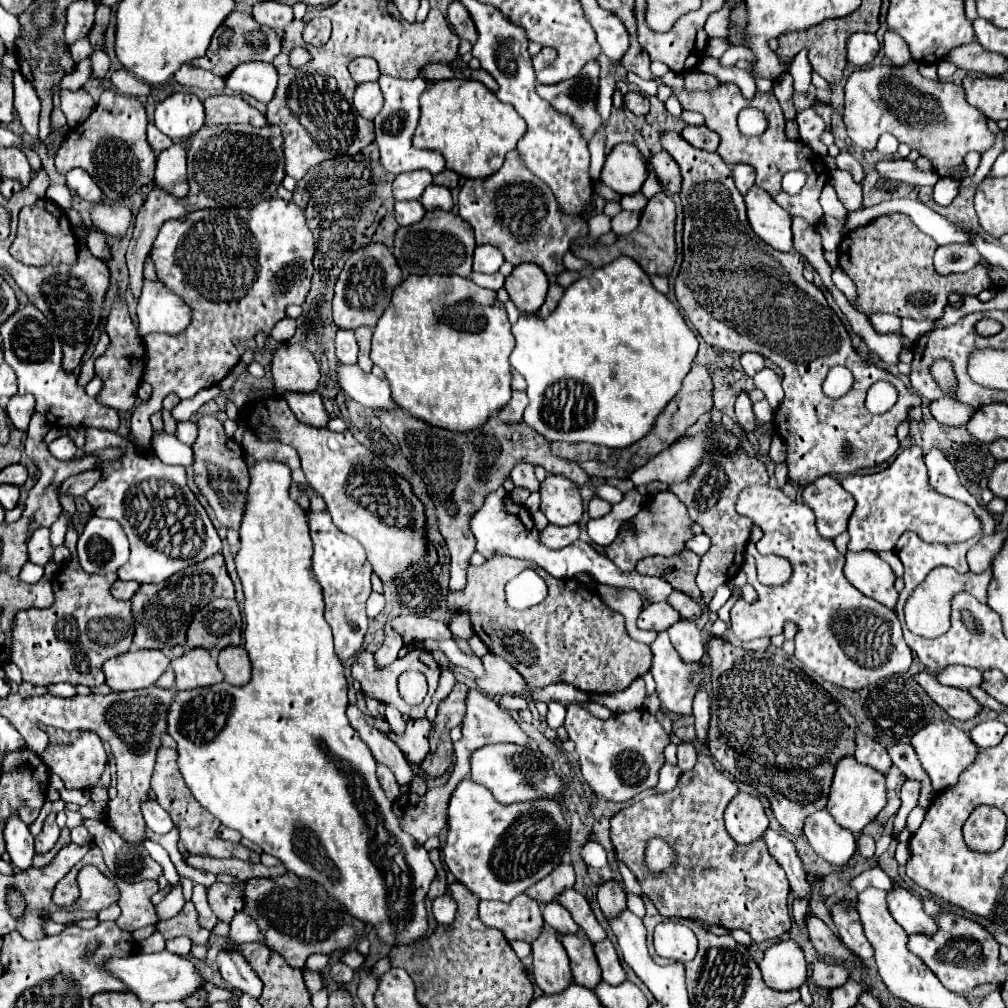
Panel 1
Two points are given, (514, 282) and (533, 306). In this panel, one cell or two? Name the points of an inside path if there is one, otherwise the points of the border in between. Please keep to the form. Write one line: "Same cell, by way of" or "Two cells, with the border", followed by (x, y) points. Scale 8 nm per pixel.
Same cell, by way of (527, 305)

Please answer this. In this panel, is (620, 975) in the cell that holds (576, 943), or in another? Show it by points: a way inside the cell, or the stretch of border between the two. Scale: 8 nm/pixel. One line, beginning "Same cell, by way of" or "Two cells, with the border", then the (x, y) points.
Two cells, with the border (594, 943), (594, 952), (598, 964), (601, 968), (602, 981)

